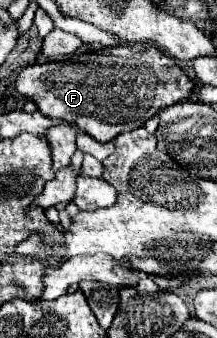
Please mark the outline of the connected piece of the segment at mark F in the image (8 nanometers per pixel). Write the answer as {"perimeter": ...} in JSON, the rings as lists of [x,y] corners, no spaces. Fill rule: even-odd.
{"perimeter":[[[147,42],[119,44],[101,52],[77,54],[69,62],[35,64],[21,70],[17,90],[31,98],[39,112],[75,124],[99,142],[111,142],[121,132],[135,130],[161,108],[185,102],[193,96],[191,78],[177,62]]]}

